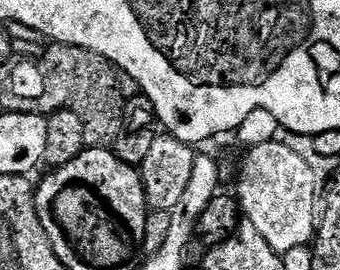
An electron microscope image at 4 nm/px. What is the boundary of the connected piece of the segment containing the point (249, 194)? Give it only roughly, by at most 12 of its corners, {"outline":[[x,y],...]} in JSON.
{"outline":[[275,142],[252,147],[237,202],[277,252],[317,230],[309,165]]}

